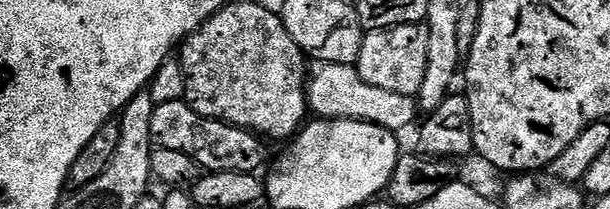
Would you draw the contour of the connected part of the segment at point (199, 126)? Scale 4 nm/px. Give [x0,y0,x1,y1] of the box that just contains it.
[151,100,266,174]

